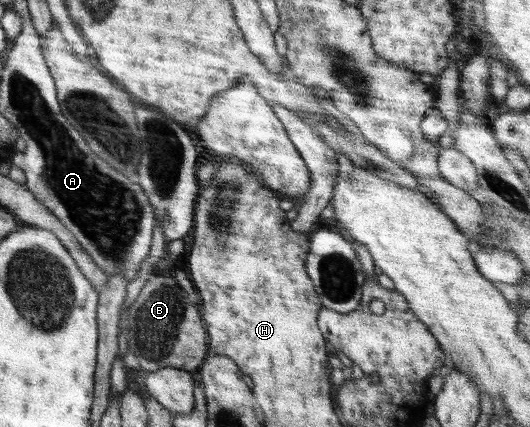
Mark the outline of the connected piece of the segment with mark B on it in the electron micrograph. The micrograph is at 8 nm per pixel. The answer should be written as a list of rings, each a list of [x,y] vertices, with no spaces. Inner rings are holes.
[[[163,272],[151,276],[145,282],[137,300],[128,308],[128,325],[125,331],[128,339],[128,352],[137,356],[140,368],[143,368],[146,373],[165,367],[178,368],[187,372],[199,370],[204,359],[210,355],[205,322],[199,314],[194,301],[179,286],[173,273]]]

